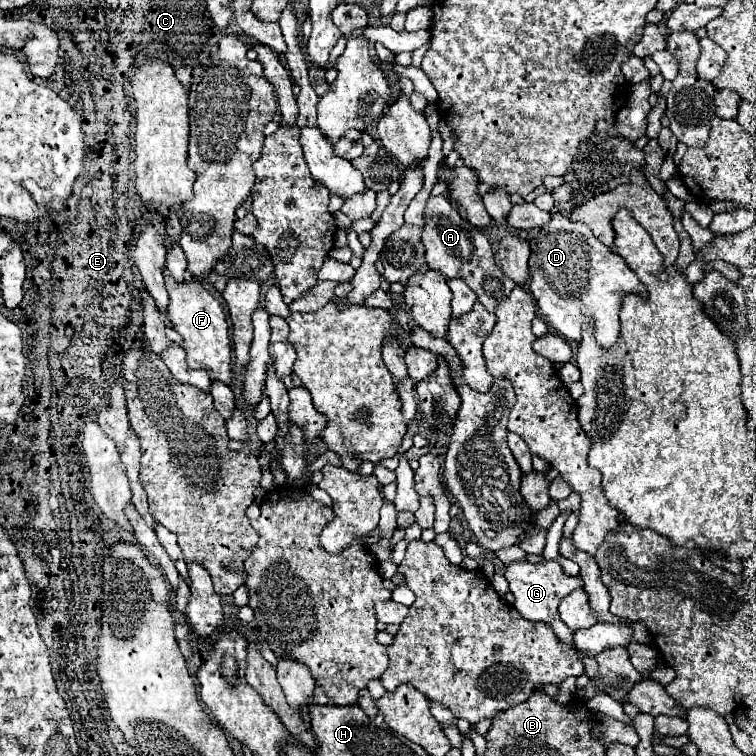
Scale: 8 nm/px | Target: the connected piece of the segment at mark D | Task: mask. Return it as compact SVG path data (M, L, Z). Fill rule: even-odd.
M560 213L550 219L550 223L542 229L542 235L530 239L530 247L528 289L534 295L542 317L560 337L578 343L582 319L590 315L596 321L596 341L608 349L620 335L618 311L622 295L646 295L642 283L630 271L626 261L598 241L586 225L570 221Z

